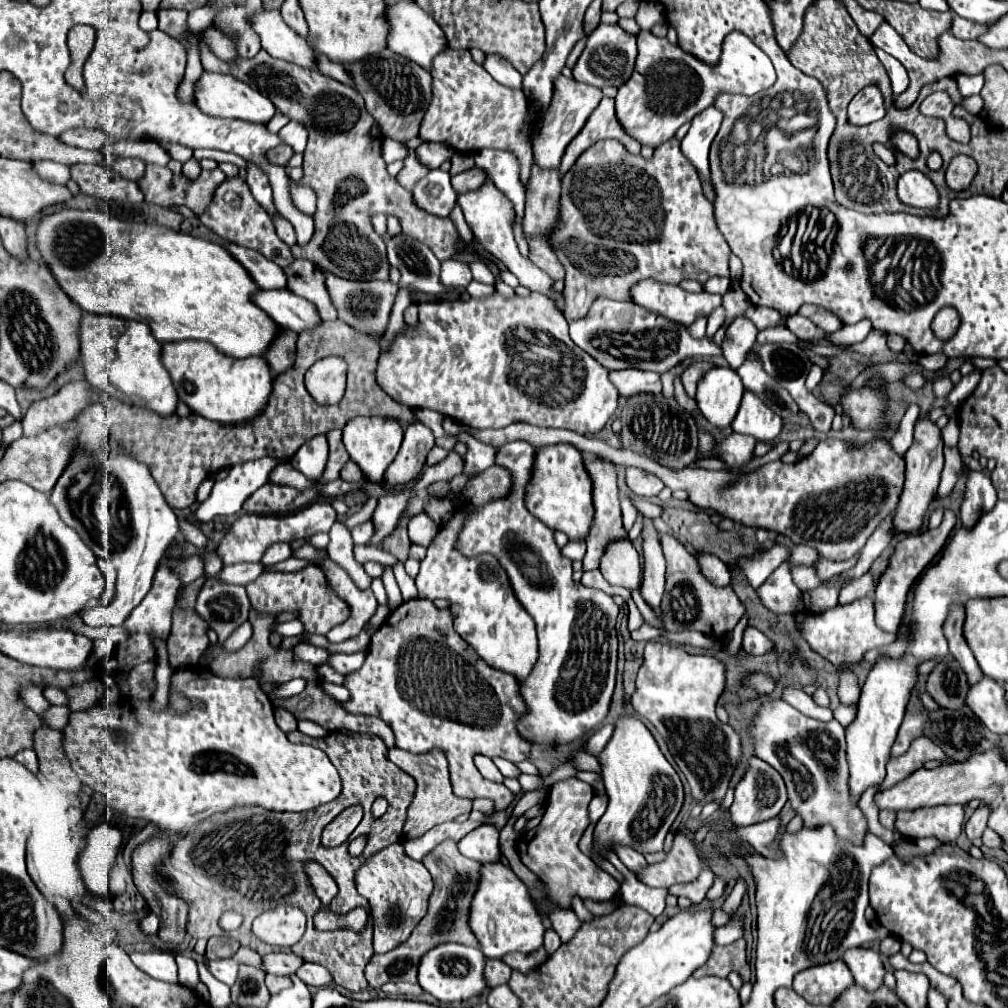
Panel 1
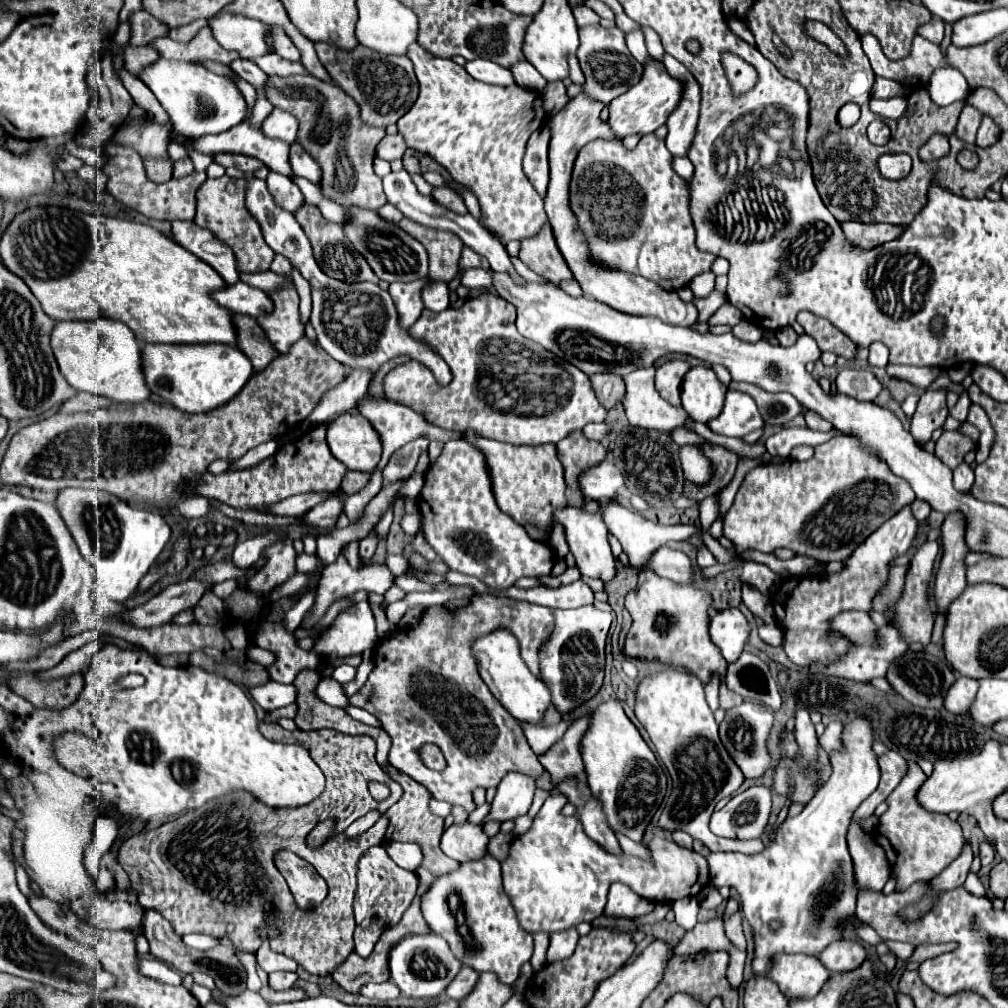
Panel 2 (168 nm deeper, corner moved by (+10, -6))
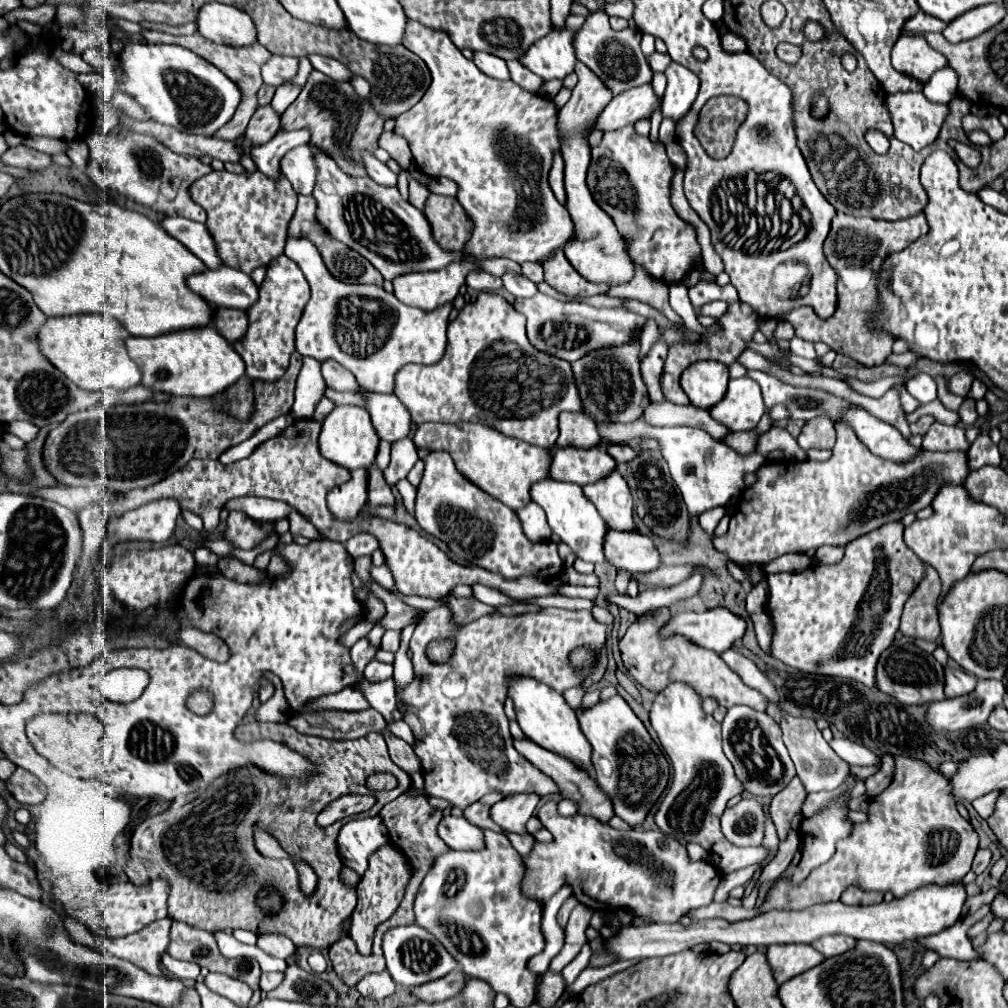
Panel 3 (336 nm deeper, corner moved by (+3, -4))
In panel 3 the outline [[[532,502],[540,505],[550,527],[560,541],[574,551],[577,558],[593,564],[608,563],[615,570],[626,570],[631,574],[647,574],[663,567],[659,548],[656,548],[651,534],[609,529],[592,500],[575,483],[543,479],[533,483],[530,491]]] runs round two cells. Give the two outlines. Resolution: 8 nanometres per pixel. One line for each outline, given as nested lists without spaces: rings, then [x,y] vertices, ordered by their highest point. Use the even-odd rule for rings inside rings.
[[[553,478],[543,479],[532,484],[530,494],[532,502],[540,505],[546,512],[553,533],[560,537],[559,542],[568,545],[577,558],[593,564],[607,562],[604,555],[604,538],[607,538],[608,525],[580,486]]]
[[[609,529],[604,538],[604,555],[609,566],[631,574],[647,574],[663,567],[659,548],[651,534]]]

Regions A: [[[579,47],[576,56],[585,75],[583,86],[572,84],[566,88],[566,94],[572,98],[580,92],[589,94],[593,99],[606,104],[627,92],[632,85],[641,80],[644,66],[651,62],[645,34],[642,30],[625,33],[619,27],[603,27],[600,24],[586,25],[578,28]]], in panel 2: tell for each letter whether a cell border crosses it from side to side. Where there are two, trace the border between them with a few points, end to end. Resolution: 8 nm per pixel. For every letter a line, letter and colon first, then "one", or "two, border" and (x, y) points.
A: two, border (626, 34), (625, 43), (628, 50), (644, 65)

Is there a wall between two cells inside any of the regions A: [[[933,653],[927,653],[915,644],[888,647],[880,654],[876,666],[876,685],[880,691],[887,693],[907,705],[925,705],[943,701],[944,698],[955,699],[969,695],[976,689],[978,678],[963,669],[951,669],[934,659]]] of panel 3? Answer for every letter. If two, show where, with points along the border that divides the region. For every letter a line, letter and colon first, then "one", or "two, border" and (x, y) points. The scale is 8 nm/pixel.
A: two, border (945, 667), (943, 686), (945, 697)

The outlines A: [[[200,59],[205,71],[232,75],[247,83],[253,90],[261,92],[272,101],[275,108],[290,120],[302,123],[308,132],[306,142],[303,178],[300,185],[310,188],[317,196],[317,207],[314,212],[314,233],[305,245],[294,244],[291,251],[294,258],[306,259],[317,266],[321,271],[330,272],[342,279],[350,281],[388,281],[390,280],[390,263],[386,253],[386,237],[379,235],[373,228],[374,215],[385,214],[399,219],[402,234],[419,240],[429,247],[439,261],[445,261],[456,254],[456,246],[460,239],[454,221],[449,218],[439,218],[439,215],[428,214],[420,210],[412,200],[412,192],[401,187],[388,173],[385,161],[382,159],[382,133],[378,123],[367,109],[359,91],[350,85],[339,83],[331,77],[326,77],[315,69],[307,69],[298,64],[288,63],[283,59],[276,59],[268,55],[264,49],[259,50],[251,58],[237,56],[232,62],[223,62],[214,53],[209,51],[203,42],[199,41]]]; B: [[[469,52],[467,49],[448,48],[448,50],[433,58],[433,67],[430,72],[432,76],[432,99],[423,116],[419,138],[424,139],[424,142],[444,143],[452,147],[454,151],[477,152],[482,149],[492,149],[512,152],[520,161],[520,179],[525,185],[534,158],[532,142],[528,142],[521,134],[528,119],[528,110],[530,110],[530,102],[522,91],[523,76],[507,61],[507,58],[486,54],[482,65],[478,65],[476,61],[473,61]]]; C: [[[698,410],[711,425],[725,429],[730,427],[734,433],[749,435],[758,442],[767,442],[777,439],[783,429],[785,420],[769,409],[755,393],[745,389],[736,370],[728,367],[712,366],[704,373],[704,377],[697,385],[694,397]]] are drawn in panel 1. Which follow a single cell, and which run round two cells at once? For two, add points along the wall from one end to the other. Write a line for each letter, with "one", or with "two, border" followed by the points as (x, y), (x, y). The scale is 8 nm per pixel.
A: one
B: two, border (482, 65), (489, 74), (504, 86), (521, 88)
C: two, border (745, 389), (738, 407), (730, 425)

